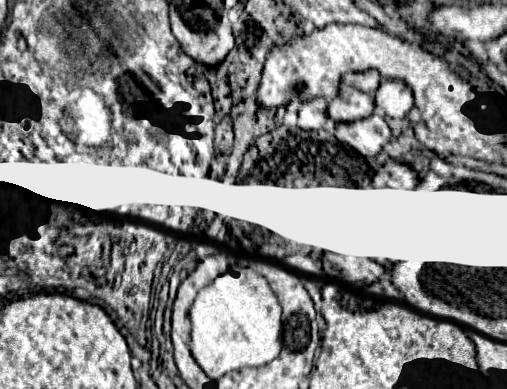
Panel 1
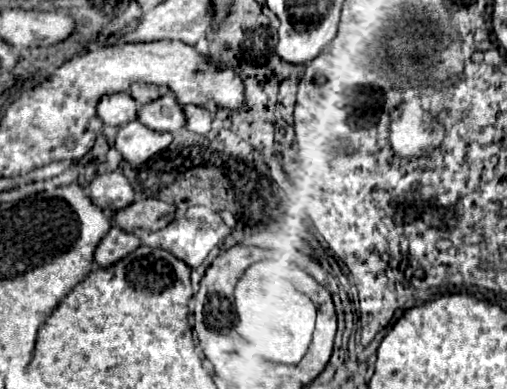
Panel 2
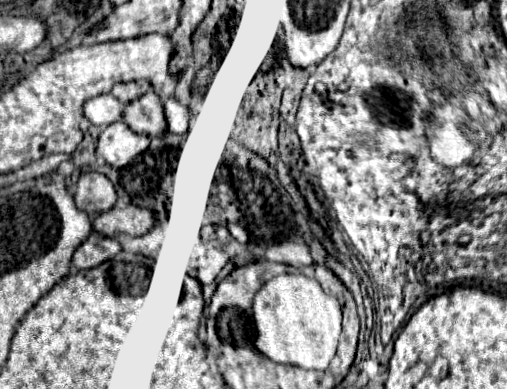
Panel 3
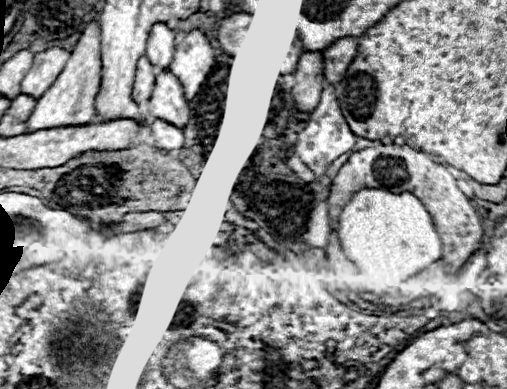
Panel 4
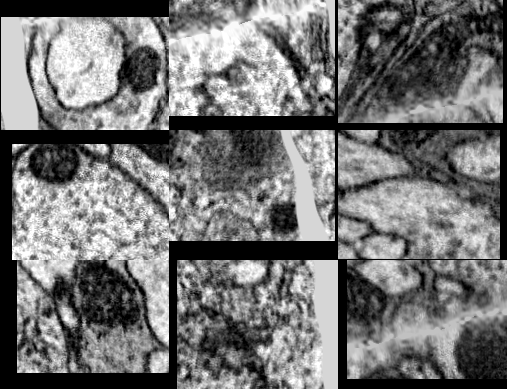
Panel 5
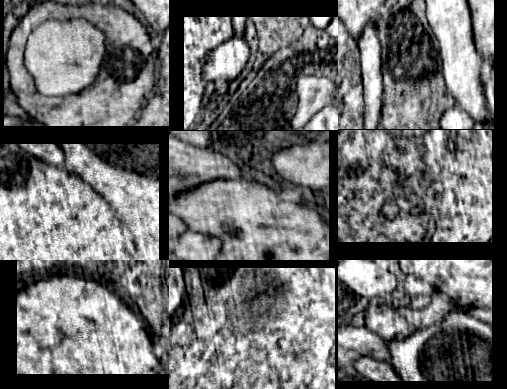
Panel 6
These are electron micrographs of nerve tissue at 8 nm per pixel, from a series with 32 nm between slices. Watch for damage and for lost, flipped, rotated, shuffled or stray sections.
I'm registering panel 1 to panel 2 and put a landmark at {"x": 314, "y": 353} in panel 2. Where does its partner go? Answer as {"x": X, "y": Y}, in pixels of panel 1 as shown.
{"x": 192, "y": 362}

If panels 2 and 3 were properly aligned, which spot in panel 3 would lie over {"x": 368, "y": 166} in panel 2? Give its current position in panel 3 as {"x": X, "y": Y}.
{"x": 401, "y": 167}

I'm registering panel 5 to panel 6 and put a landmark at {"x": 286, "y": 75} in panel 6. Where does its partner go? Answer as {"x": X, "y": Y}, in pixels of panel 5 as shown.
{"x": 450, "y": 41}

